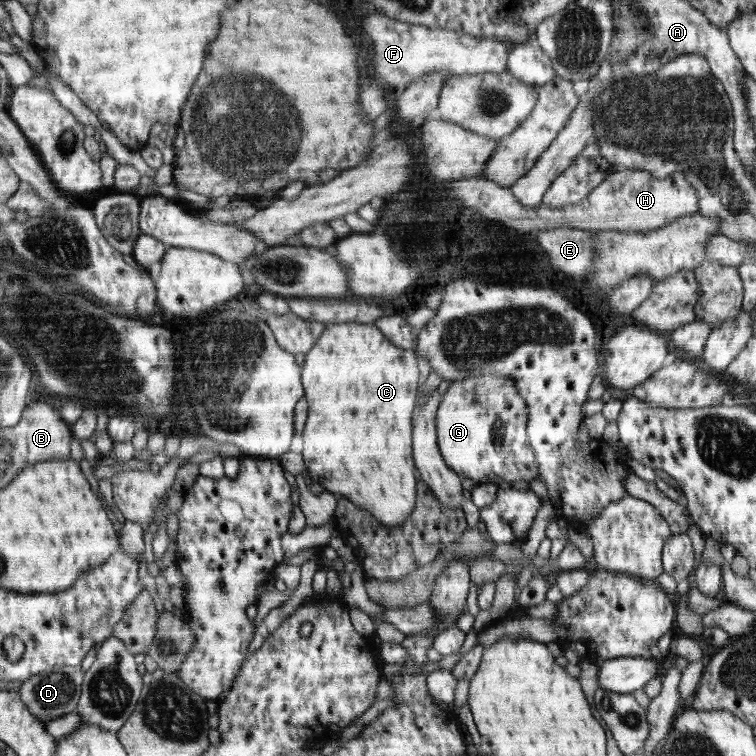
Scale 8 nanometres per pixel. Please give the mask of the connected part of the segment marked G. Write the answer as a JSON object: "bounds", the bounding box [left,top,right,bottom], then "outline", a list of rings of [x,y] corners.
{"bounds":[437,374,538,485],"outline":[[[482,374],[464,380],[454,380],[449,384],[437,410],[437,443],[446,464],[462,477],[473,480],[476,485],[532,481],[538,476],[537,455],[529,443],[529,405],[522,394],[518,394],[512,380],[502,374]]]}

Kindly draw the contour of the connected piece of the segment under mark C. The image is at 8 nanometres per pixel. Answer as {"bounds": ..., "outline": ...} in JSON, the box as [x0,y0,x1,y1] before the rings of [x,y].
{"bounds":[301,322,420,527],"outline":[[[336,322],[326,326],[321,338],[304,354],[304,361],[302,380],[308,416],[301,453],[312,482],[336,496],[354,500],[354,504],[368,509],[382,524],[400,527],[417,502],[412,434],[420,372],[414,350],[398,348],[373,323]]]}

